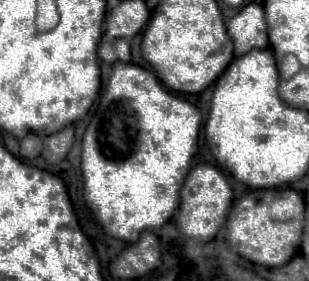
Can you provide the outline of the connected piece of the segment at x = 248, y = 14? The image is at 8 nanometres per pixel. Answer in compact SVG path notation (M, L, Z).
M254 2L246 4L228 22L228 36L234 44L236 56L250 52L252 48L266 48L268 46L268 32L266 32L264 8Z

